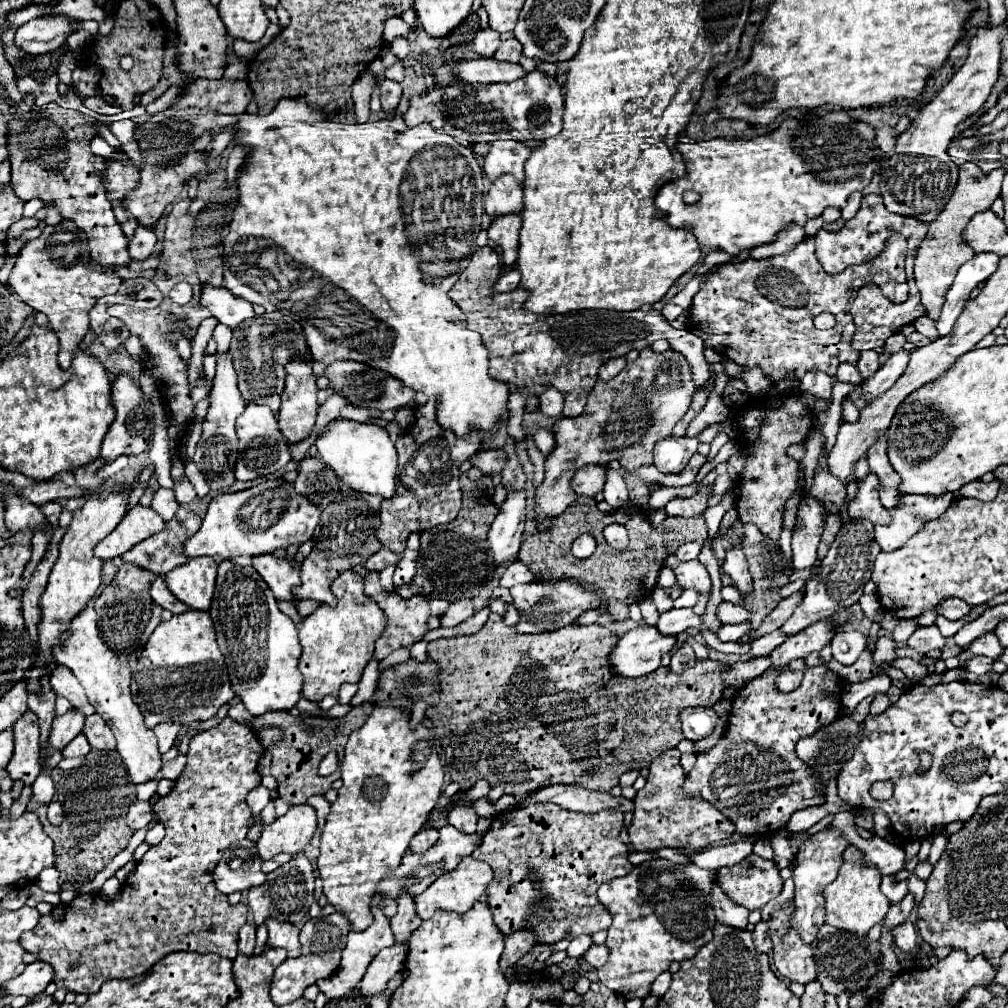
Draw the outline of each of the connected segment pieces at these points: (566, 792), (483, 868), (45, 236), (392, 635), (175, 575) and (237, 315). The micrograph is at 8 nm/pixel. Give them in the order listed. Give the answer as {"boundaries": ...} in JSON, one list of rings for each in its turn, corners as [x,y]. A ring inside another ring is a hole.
{"boundaries":[[[[550,784],[550,786],[540,788],[532,796],[528,796],[522,806],[534,804],[534,802],[552,802],[552,804],[558,804],[566,810],[584,812],[584,814],[600,812],[606,808],[620,810],[620,812],[634,810],[634,802],[626,800],[622,796],[614,798],[608,792],[592,792],[592,790],[586,790],[582,786],[564,786],[564,784]]],[[[466,856],[464,860],[460,860],[458,868],[454,868],[448,874],[442,874],[420,896],[414,898],[414,902],[416,902],[416,914],[422,920],[428,920],[428,918],[434,916],[434,912],[438,912],[438,908],[440,910],[448,908],[448,910],[454,910],[458,914],[466,912],[466,910],[470,910],[474,906],[474,902],[478,902],[482,898],[482,894],[486,892],[490,880],[492,880],[492,868],[486,862],[480,862],[480,860],[474,860],[472,856]]],[[[62,220],[56,226],[46,226],[40,238],[28,242],[22,248],[16,266],[8,278],[14,292],[28,306],[48,316],[50,328],[59,339],[58,363],[62,370],[70,368],[73,352],[90,328],[90,308],[96,304],[98,298],[106,294],[116,294],[118,286],[122,284],[122,278],[114,270],[98,266],[86,252],[88,250],[84,232],[80,232],[80,228],[76,228],[72,220]]],[[[368,572],[366,574],[366,578],[364,578],[364,592],[366,592],[366,596],[370,596],[386,612],[386,618],[388,618],[388,624],[386,624],[382,636],[376,640],[374,658],[378,662],[384,660],[390,652],[394,652],[398,648],[410,648],[412,644],[416,644],[416,642],[420,642],[424,638],[424,634],[428,632],[428,618],[430,618],[430,606],[428,606],[428,600],[424,596],[414,594],[412,598],[404,600],[396,592],[386,592],[382,588],[382,584],[380,584],[378,572]]],[[[192,558],[164,576],[172,594],[192,610],[208,610],[218,564],[214,558]]],[[[204,286],[202,296],[200,296],[200,304],[206,306],[218,322],[226,324],[232,330],[236,330],[244,320],[254,318],[252,304],[242,298],[236,298],[226,288]]]]}

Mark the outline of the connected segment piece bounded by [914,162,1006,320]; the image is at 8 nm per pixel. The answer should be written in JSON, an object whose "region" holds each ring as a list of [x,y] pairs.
{"region":[[[974,162],[962,164],[960,166],[960,178],[958,178],[958,184],[954,188],[954,194],[950,196],[950,200],[948,200],[946,208],[940,212],[940,216],[928,226],[928,234],[922,240],[918,254],[916,254],[914,280],[916,280],[916,286],[922,294],[922,306],[926,308],[926,314],[932,320],[938,320],[940,308],[944,304],[944,296],[946,296],[948,288],[952,286],[952,280],[954,280],[958,268],[974,256],[972,248],[968,248],[968,244],[964,244],[962,230],[966,228],[968,220],[976,212],[990,210],[992,202],[996,198],[1000,198],[1000,186],[1002,186],[1004,174],[1006,174],[1004,168],[998,168],[998,170],[984,174]]]}

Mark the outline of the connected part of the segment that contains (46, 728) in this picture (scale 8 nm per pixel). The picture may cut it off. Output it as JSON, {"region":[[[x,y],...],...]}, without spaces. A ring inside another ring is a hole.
{"region":[[[48,678],[40,680],[42,682],[42,692],[40,694],[28,694],[28,708],[36,712],[38,724],[40,724],[40,742],[42,746],[48,742],[50,736],[50,724],[54,720],[54,690],[48,684]]]}

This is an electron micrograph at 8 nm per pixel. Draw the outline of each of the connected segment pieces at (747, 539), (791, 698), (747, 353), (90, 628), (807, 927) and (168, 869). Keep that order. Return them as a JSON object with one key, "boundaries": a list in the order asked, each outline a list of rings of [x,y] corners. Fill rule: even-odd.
{"boundaries":[[[[734,522],[724,534],[718,532],[716,538],[712,538],[710,548],[712,548],[716,560],[720,562],[720,560],[724,560],[726,550],[728,550],[728,548],[734,548],[736,544],[740,544],[742,550],[744,550],[744,554],[746,554],[748,570],[750,570],[750,576],[752,576],[752,582],[754,582],[752,592],[742,594],[742,598],[744,598],[744,600],[742,600],[742,606],[744,606],[746,610],[750,610],[750,616],[748,616],[750,630],[748,630],[738,642],[740,642],[740,644],[746,644],[746,642],[752,642],[752,632],[756,632],[756,630],[760,628],[764,616],[770,614],[770,612],[776,608],[776,604],[782,600],[782,596],[780,596],[778,592],[780,592],[782,586],[790,584],[790,576],[792,576],[794,568],[792,568],[792,562],[782,554],[780,546],[778,546],[778,544],[772,544],[754,524],[740,524],[740,522]]],[[[792,660],[792,664],[788,664],[786,668],[804,672],[804,680],[800,688],[796,688],[790,694],[778,692],[774,688],[778,674],[762,674],[752,682],[748,682],[744,688],[740,688],[732,700],[732,712],[728,716],[728,726],[724,736],[714,748],[698,754],[698,762],[684,782],[684,792],[688,796],[698,796],[714,804],[726,818],[734,822],[738,834],[768,838],[780,832],[782,828],[786,828],[794,812],[810,806],[820,806],[826,802],[824,792],[816,784],[812,772],[808,770],[808,764],[796,756],[794,746],[800,738],[816,734],[822,726],[828,726],[838,718],[840,714],[838,692],[842,692],[842,680],[830,668],[826,666],[810,668],[806,666],[804,660]]],[[[892,234],[878,258],[860,266],[848,266],[834,276],[824,272],[816,260],[812,238],[806,238],[782,256],[720,264],[716,272],[700,284],[688,310],[686,326],[704,340],[706,348],[714,348],[738,366],[760,366],[770,382],[784,378],[800,380],[808,370],[836,376],[840,362],[856,364],[860,358],[860,352],[856,352],[850,342],[856,330],[850,302],[856,298],[860,286],[868,282],[880,286],[892,302],[904,302],[908,298],[904,258],[906,240],[902,234]],[[822,310],[834,312],[836,326],[832,330],[814,328],[812,318]]],[[[92,606],[84,608],[84,612],[80,612],[72,620],[70,632],[66,636],[62,636],[64,648],[56,646],[54,656],[60,664],[64,664],[68,670],[72,670],[72,674],[78,678],[78,682],[86,690],[88,700],[94,706],[96,714],[100,714],[104,718],[104,722],[110,726],[110,730],[114,732],[114,736],[118,740],[116,750],[124,758],[132,782],[144,784],[148,780],[154,780],[156,772],[162,766],[162,754],[156,748],[154,732],[144,726],[144,716],[142,716],[138,704],[132,700],[132,694],[130,694],[130,676],[132,676],[130,662],[126,656],[112,652],[100,640],[96,620],[98,620],[98,616],[96,616],[94,608]]],[[[828,826],[820,834],[812,836],[804,842],[804,846],[798,852],[796,868],[792,872],[794,884],[796,884],[796,912],[792,914],[792,928],[796,928],[806,944],[810,944],[816,936],[820,926],[824,924],[824,896],[822,890],[838,876],[838,868],[842,866],[842,854],[844,848],[848,848],[848,840],[844,840],[842,832],[836,832],[836,828]]],[[[224,718],[220,726],[200,732],[190,740],[184,772],[174,782],[172,792],[154,804],[156,820],[166,826],[166,836],[144,854],[134,874],[124,882],[124,888],[112,900],[106,900],[100,894],[78,896],[68,904],[60,920],[52,914],[40,916],[40,924],[20,936],[20,946],[26,952],[32,952],[38,960],[52,964],[54,984],[74,994],[94,994],[108,980],[146,974],[160,958],[172,952],[214,952],[224,958],[236,958],[238,930],[246,924],[248,908],[244,904],[232,906],[228,898],[214,888],[212,872],[222,852],[234,840],[246,838],[252,818],[246,796],[250,790],[260,786],[262,776],[256,770],[262,754],[264,748],[252,728],[248,724],[234,722],[232,718]]]]}

